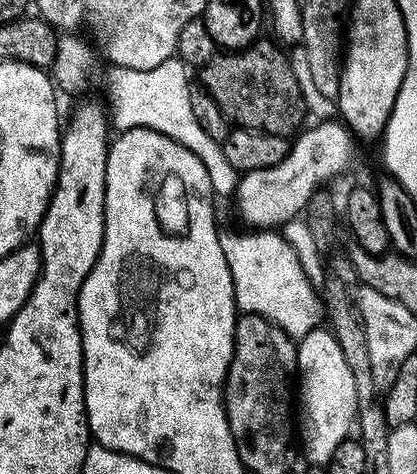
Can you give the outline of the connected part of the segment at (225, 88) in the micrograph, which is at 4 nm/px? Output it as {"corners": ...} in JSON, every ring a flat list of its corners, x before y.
{"corners":[[264,37,249,47,245,47,243,51,217,53,205,67,199,68,198,75,204,82,205,89,208,90,207,98,216,103,218,109,228,119,229,124,245,127,247,131,261,131,262,133,292,137,305,126,304,91,300,88,303,87,302,80,294,77,291,58,286,51,284,55,283,46,277,46,275,47,267,37]]}

